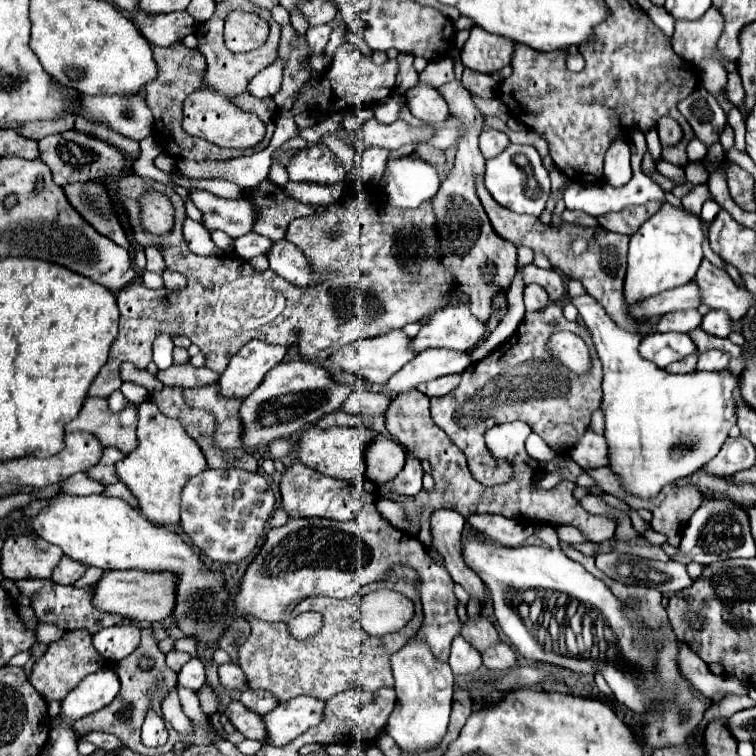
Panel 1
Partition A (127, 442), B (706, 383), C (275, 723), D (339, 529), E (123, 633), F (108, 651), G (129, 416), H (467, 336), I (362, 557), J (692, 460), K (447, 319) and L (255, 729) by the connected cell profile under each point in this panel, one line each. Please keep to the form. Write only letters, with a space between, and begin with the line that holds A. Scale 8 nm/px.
A G
B J
C
D I
E F
H K
L

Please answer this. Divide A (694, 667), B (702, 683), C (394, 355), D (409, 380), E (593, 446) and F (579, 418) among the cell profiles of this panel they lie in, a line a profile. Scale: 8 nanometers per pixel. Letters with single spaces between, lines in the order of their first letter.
A B
C
D
E
F

